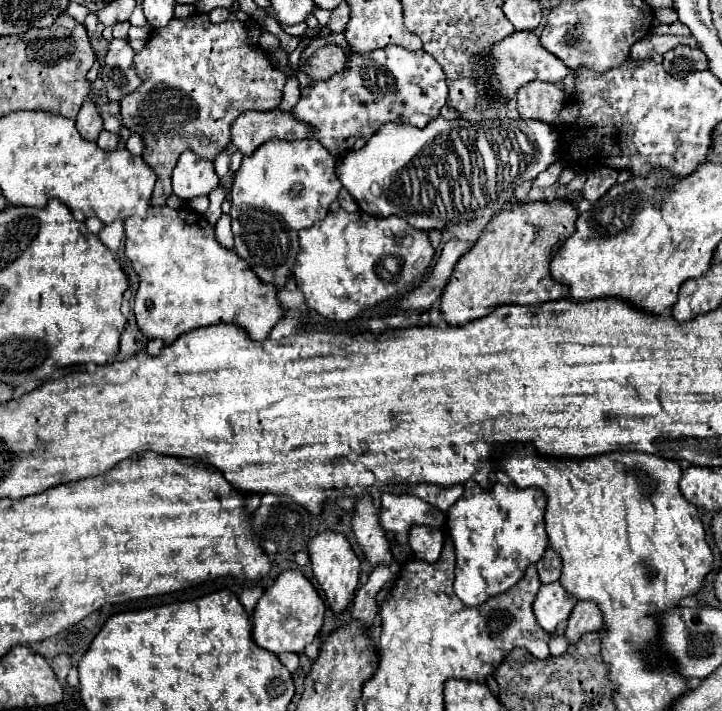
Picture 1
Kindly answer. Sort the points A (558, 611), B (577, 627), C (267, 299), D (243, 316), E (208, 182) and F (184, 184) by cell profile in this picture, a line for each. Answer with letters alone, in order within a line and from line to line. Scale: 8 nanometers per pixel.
A
B
C D
E F

